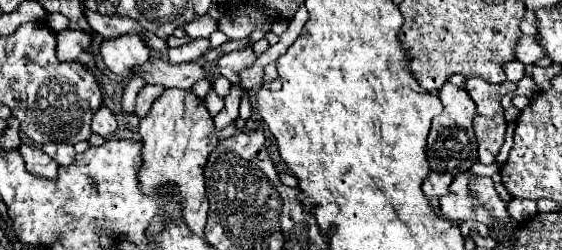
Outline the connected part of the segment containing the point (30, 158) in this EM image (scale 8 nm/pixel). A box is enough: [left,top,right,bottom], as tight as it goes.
[19,145,59,181]

